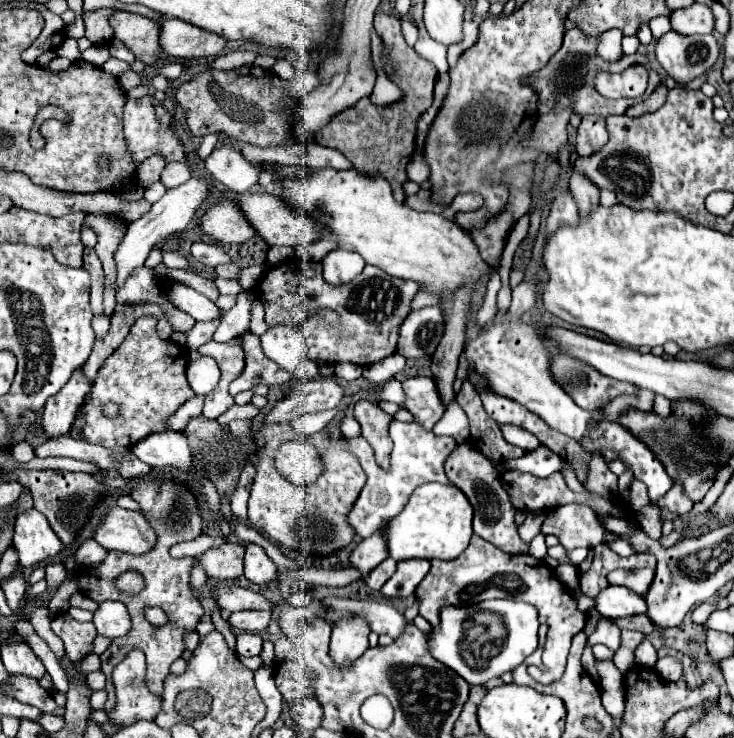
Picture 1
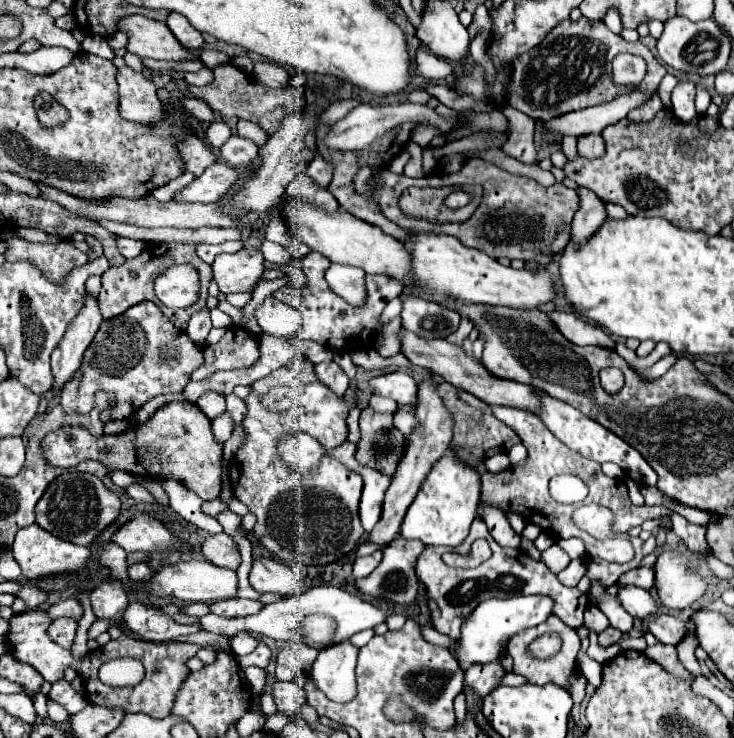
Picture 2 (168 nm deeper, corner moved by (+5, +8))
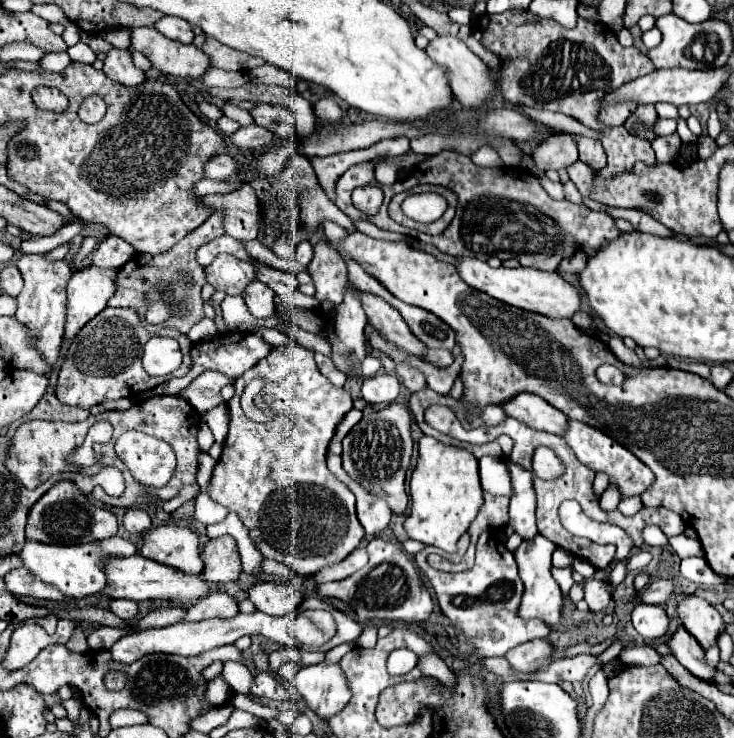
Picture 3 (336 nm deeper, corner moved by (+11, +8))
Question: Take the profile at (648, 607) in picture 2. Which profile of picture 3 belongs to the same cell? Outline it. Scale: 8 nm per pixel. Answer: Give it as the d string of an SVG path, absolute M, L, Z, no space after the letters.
M635 605L631 619L637 633L649 641L663 639L669 631L669 617L659 605Z

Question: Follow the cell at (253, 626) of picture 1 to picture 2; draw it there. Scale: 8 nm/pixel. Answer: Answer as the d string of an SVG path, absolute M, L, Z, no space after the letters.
M223 599L217 603L211 603L211 613L221 615L221 617L229 617L229 619L255 615L261 609L263 609L263 603L251 601L251 599Z

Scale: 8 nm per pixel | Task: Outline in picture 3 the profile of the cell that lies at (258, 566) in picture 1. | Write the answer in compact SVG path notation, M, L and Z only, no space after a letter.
M259 583L251 587L249 599L257 607L257 611L263 611L271 617L283 617L287 613L293 613L303 601L301 593L285 583Z

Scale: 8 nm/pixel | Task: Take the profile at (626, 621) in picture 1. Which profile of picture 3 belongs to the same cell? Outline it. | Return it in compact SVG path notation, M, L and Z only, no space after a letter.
M683 627L677 629L677 633L669 639L669 647L673 651L673 655L677 657L677 661L695 677L713 683L717 669L707 665L705 661L705 651L703 647L697 643L697 639L693 639L693 635L689 635L689 631L685 631Z

